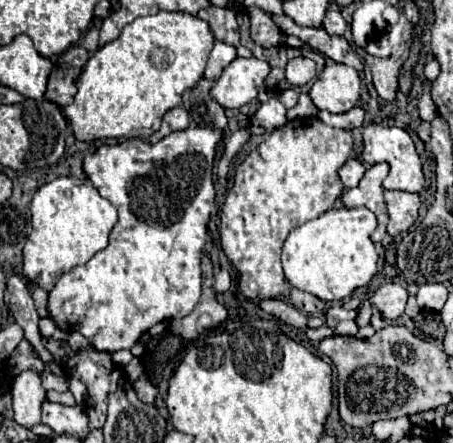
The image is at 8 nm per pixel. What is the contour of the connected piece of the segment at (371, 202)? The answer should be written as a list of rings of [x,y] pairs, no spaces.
[[[385,162],[373,164],[371,168],[367,168],[361,182],[355,188],[345,190],[345,194],[341,196],[341,200],[347,208],[367,206],[377,216],[379,226],[377,226],[375,234],[371,236],[375,244],[385,236],[385,226],[387,226],[387,218],[389,218],[387,208],[385,208],[385,200],[383,200],[383,186],[381,186],[387,172],[389,172],[389,166],[385,166]]]

